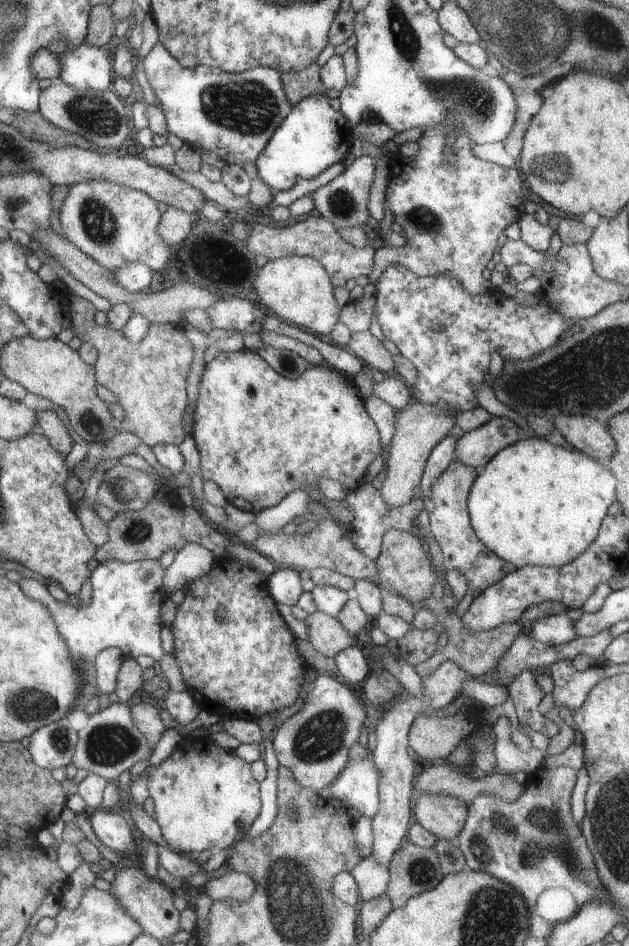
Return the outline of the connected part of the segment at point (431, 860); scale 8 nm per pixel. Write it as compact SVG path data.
M410 842L403 843L403 847L395 852L388 867L391 879L385 894L392 899L394 908L403 907L414 895L432 890L441 883L445 875L433 848L422 848Z

